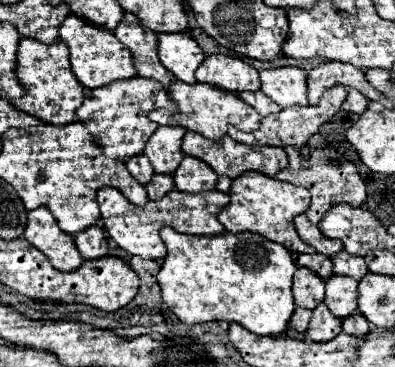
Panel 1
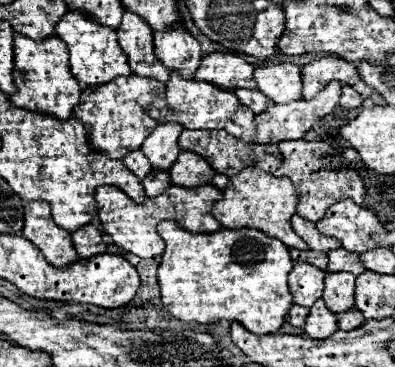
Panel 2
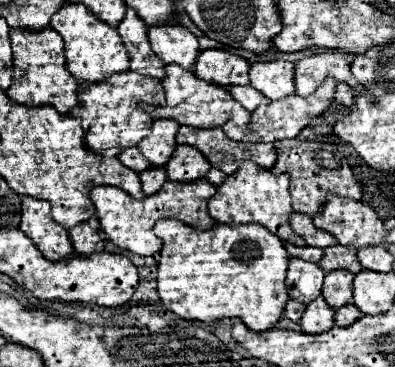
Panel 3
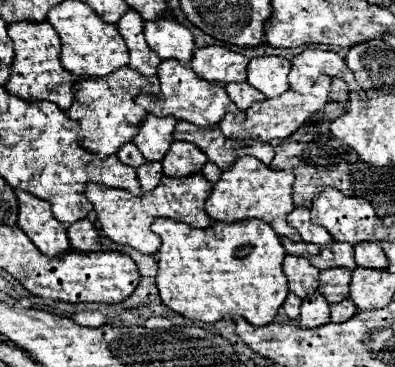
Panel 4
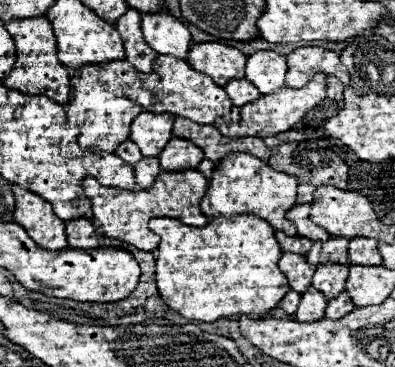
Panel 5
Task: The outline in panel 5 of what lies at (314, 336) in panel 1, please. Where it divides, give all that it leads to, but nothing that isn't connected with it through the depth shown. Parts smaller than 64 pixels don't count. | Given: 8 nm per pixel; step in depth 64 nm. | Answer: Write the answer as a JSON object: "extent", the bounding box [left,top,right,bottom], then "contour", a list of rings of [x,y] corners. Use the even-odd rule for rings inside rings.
{"extent":[296,286,326,322],"contour":[[[310,286],[308,292],[304,292],[302,298],[300,298],[296,320],[300,320],[300,322],[320,320],[320,318],[324,318],[324,310],[326,310],[324,294],[318,292],[314,286]]]}

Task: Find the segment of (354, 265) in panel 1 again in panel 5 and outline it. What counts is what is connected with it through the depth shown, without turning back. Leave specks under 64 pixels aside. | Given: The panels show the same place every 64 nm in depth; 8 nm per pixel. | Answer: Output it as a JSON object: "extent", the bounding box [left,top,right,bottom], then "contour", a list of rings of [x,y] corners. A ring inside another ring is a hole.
{"extent":[304,236,348,264],"contour":[[[332,236],[326,242],[312,242],[312,252],[304,256],[310,264],[322,264],[322,262],[340,262],[348,264],[348,240],[342,236]]]}

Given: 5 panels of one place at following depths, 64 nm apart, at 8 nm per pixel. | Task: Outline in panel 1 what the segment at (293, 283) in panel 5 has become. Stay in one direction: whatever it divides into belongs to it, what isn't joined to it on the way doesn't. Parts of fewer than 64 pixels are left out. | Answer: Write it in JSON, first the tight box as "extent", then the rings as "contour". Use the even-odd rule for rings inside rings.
{"extent":[292,268,324,310],"contour":[[[296,268],[292,292],[296,306],[312,310],[324,298],[324,280],[316,272],[308,272],[308,268]]]}

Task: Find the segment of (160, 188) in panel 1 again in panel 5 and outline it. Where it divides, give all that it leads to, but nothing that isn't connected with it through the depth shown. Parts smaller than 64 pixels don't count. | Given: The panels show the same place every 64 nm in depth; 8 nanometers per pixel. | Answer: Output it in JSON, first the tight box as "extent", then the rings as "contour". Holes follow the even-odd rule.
{"extent":[134,156,160,188],"contour":[[[144,156],[136,166],[134,166],[134,174],[136,174],[136,182],[140,188],[148,188],[154,178],[160,174],[160,164],[158,164],[158,158],[152,158],[152,156]]]}

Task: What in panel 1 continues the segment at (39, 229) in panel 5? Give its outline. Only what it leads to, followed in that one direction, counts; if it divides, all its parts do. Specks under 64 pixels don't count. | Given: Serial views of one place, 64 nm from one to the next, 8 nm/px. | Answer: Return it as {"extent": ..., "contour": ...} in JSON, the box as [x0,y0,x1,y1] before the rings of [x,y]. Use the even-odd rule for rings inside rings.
{"extent":[24,208,82,272],"contour":[[[48,208],[28,210],[24,238],[32,242],[40,252],[44,252],[52,266],[56,266],[62,272],[76,270],[82,264],[82,256],[74,244],[74,236],[58,228]]]}

